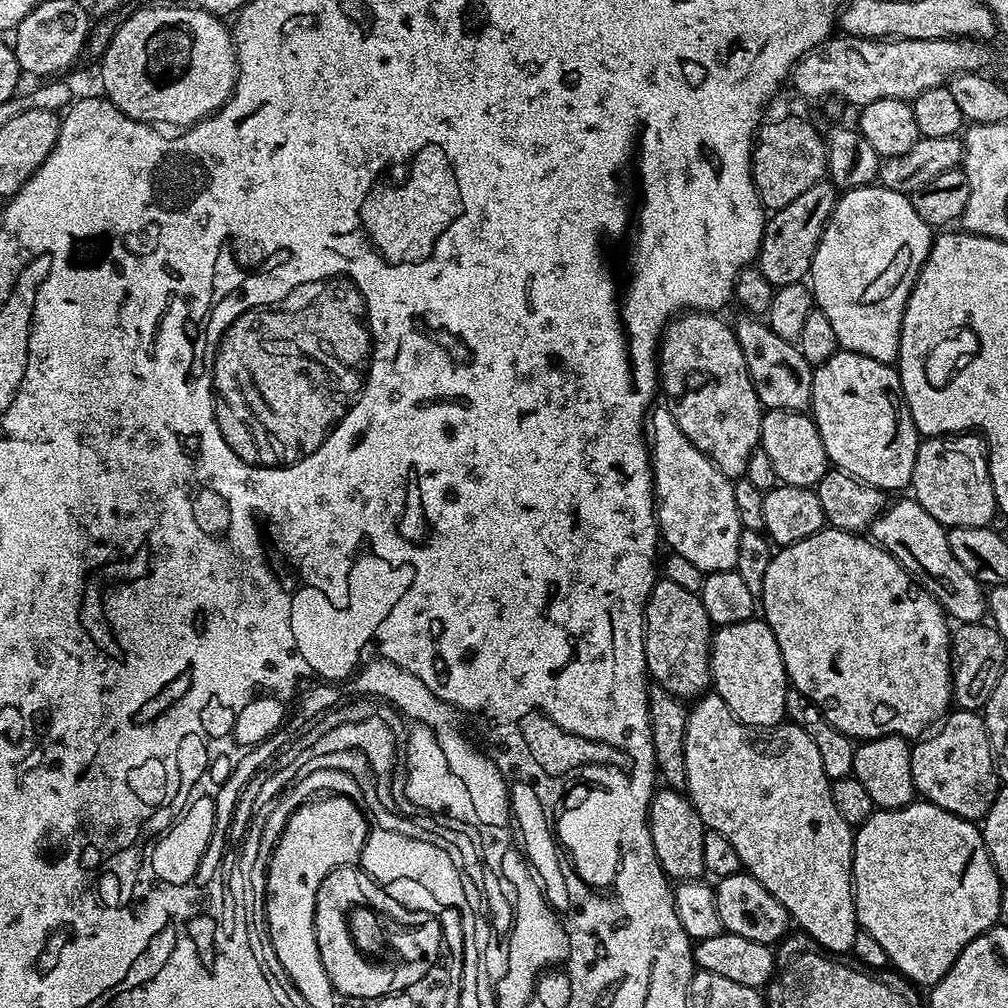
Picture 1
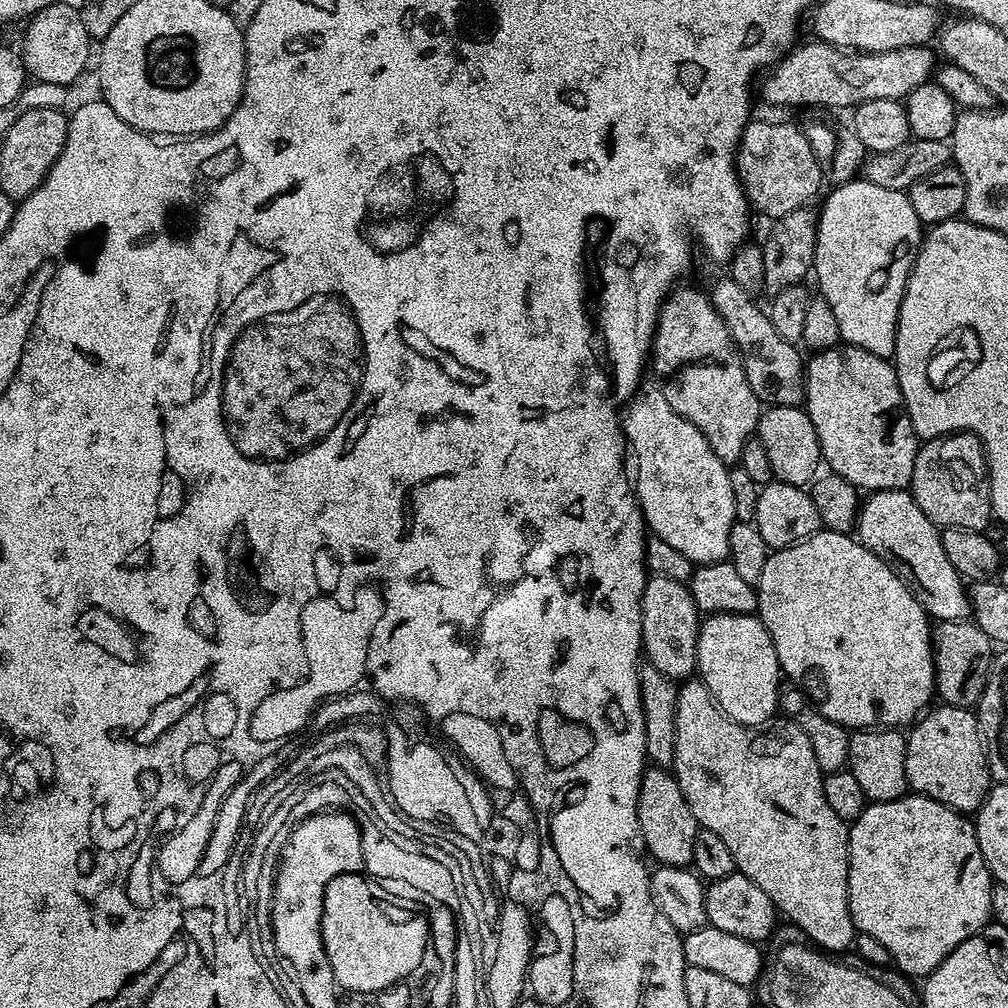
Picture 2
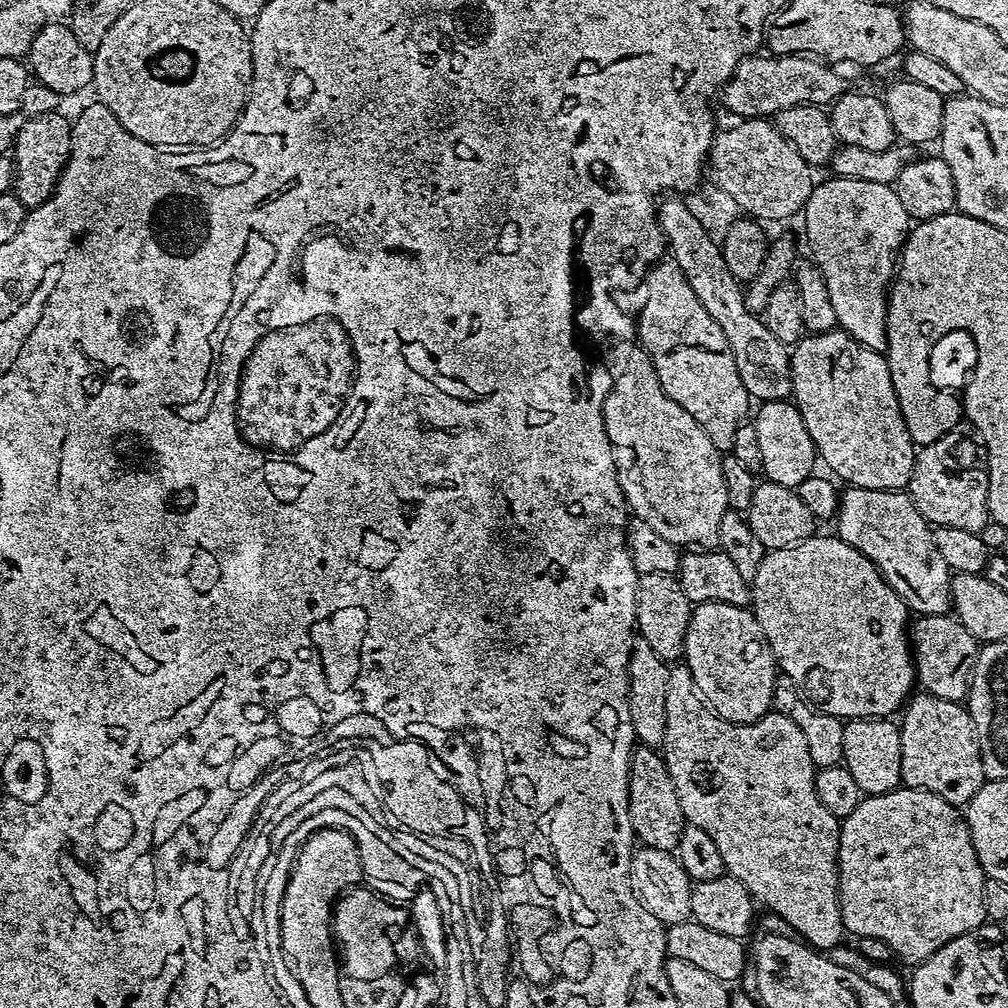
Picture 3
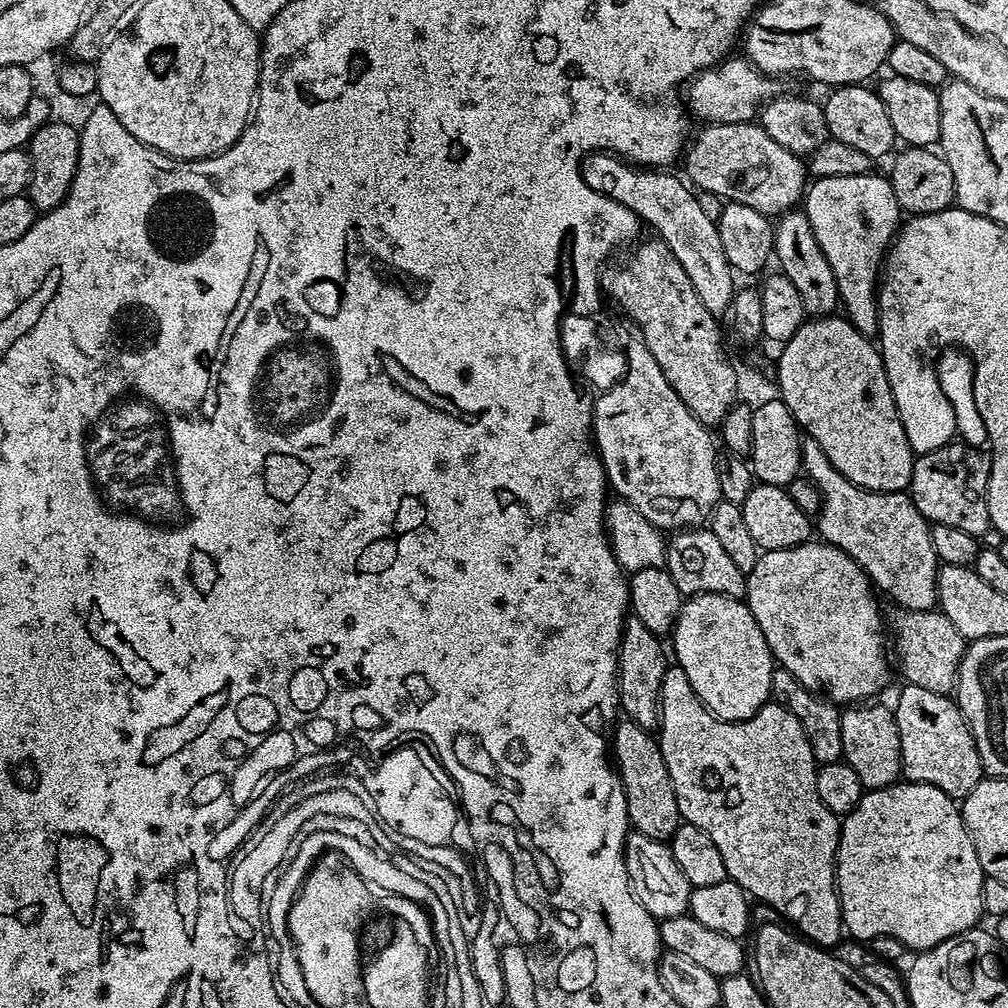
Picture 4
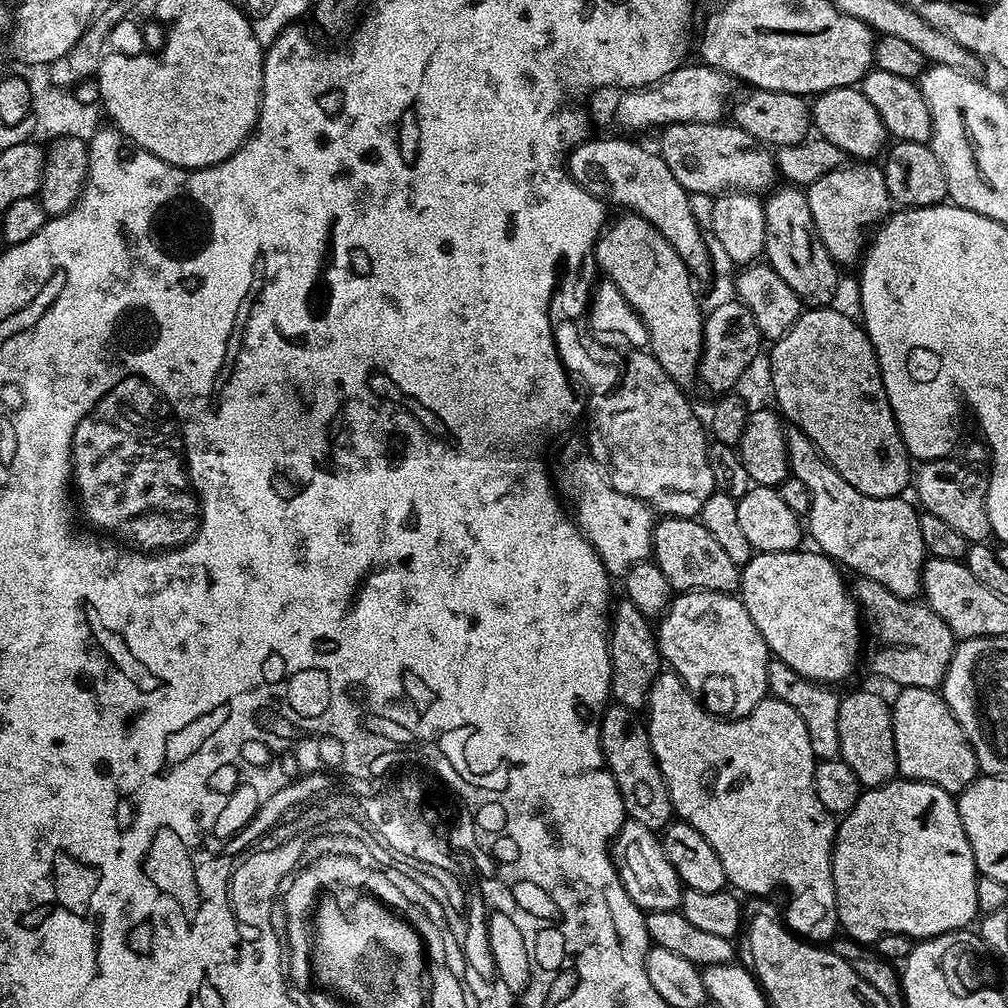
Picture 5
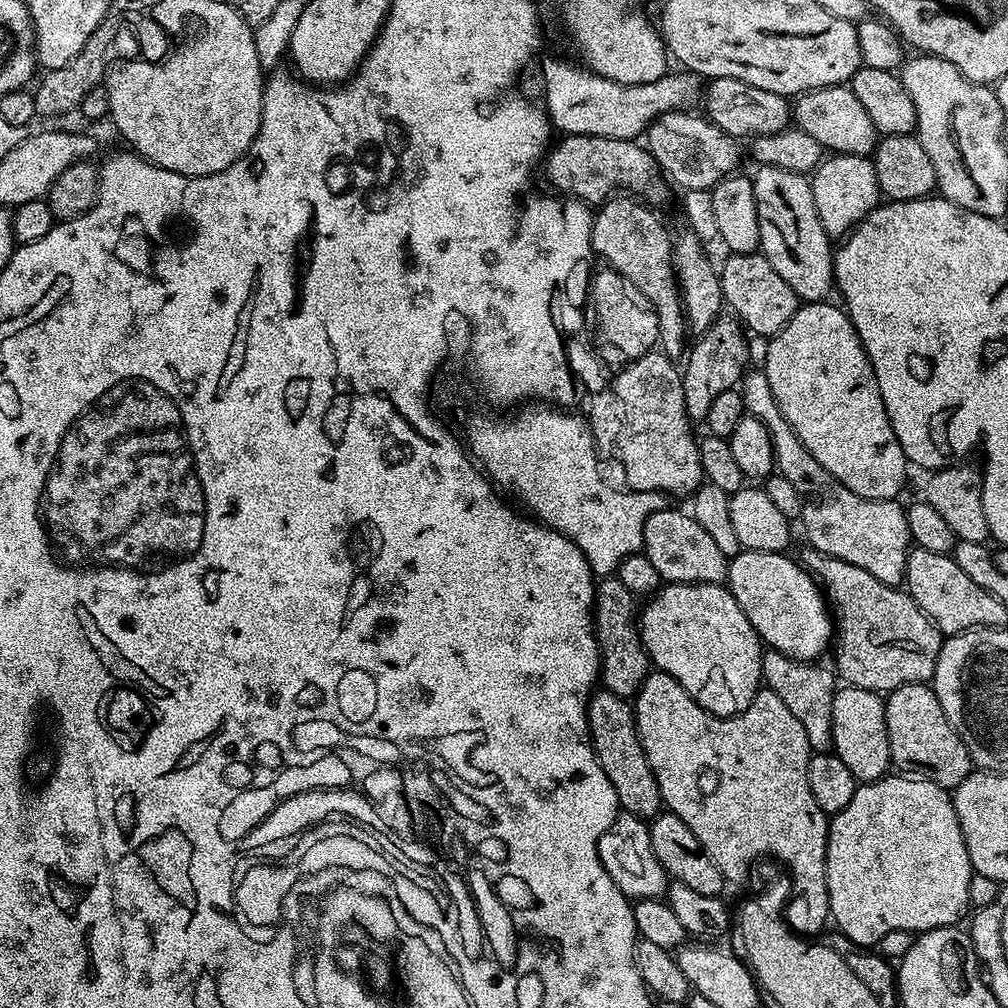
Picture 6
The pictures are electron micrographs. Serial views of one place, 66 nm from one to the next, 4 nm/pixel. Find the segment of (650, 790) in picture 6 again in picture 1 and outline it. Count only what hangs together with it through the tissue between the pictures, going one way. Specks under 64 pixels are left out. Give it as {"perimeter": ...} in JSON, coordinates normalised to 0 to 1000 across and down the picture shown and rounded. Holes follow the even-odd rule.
{"perimeter":[[[659,780],[648,789],[643,802],[643,822],[649,835],[649,847],[664,874],[693,873],[699,868],[696,831],[700,822],[692,804],[678,785]]]}

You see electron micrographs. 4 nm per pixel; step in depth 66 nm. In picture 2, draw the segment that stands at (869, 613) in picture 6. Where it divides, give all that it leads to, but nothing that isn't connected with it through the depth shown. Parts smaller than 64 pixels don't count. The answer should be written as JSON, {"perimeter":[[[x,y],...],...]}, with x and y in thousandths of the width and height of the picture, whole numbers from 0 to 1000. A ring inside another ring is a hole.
{"perimeter":[[[963,614],[935,615],[928,620],[925,629],[925,651],[929,655],[928,689],[948,702],[967,703],[980,676],[986,654],[986,636]]]}

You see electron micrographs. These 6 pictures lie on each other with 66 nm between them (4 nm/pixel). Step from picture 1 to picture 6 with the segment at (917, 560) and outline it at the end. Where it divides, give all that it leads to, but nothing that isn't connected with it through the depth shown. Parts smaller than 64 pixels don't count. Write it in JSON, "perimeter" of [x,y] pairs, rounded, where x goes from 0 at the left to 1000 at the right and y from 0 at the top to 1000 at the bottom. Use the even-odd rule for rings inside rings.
{"perimeter":[[[758,368],[745,369],[736,377],[739,410],[752,415],[756,423],[764,427],[764,438],[768,442],[770,454],[769,467],[776,474],[782,475],[796,494],[794,516],[806,539],[803,541],[817,552],[843,558],[843,562],[852,562],[854,565],[859,565],[859,569],[867,569],[871,577],[896,580],[901,549],[906,543],[898,501],[893,501],[892,495],[855,494],[847,490],[847,486],[835,482],[835,478],[824,472],[812,458],[812,454],[808,454],[808,450],[796,442],[796,435],[788,431],[776,407],[772,407],[772,399],[768,399],[768,387],[764,387],[764,379]]]}

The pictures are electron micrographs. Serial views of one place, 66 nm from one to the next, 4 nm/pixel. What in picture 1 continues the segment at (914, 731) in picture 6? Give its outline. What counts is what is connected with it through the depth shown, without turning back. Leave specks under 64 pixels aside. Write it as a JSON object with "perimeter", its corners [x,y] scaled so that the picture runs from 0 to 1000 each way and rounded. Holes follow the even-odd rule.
{"perimeter":[[[941,705],[928,725],[910,733],[905,738],[903,764],[907,768],[907,780],[910,787],[920,797],[931,800],[947,810],[953,810],[955,813],[965,815],[975,814],[994,781],[994,775],[988,769],[988,752],[984,749],[984,737],[976,719],[976,711],[972,706]]]}

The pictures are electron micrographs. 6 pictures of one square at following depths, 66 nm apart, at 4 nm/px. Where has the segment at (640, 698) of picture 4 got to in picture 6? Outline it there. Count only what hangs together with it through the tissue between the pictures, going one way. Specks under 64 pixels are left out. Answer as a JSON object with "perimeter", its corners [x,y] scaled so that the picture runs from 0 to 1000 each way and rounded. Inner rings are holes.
{"perimeter":[[[599,573],[591,580],[591,598],[587,601],[587,621],[595,642],[594,674],[602,686],[620,692],[630,691],[645,666],[643,646],[635,636],[631,595],[614,573]]]}

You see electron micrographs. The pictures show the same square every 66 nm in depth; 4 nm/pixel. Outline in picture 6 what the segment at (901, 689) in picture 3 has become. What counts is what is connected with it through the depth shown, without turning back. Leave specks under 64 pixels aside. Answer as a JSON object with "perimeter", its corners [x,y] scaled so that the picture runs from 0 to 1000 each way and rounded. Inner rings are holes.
{"perimeter":[[[735,546],[722,558],[722,573],[720,582],[728,589],[732,601],[736,601],[736,609],[744,613],[744,621],[748,621],[755,636],[765,646],[775,647],[789,655],[810,657],[817,646],[822,646],[827,635],[827,615],[819,598],[818,588],[809,571],[798,563],[797,559],[788,557],[778,548],[743,548]]]}

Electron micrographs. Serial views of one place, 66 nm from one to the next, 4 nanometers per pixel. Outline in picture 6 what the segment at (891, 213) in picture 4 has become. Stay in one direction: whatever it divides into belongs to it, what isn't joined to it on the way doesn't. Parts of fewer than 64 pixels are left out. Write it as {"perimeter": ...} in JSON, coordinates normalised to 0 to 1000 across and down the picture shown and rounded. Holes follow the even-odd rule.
{"perimeter":[[[818,154],[810,170],[805,172],[804,178],[812,216],[815,216],[815,224],[825,236],[840,234],[861,211],[868,208],[875,198],[869,166],[859,155]]]}

